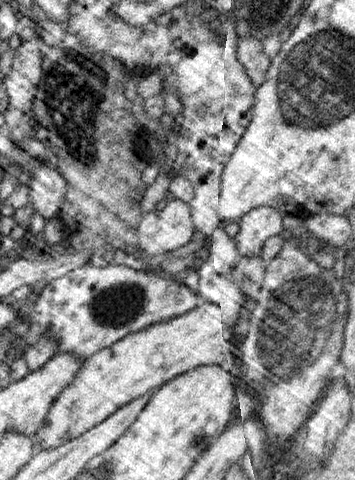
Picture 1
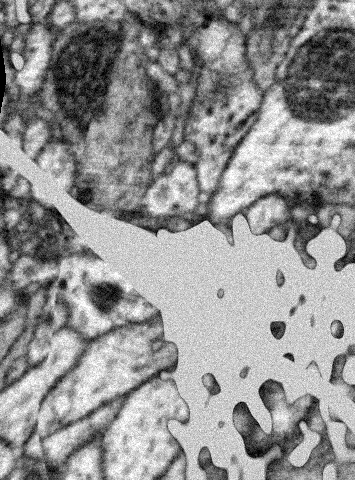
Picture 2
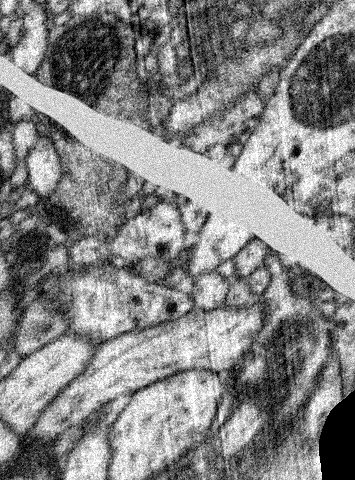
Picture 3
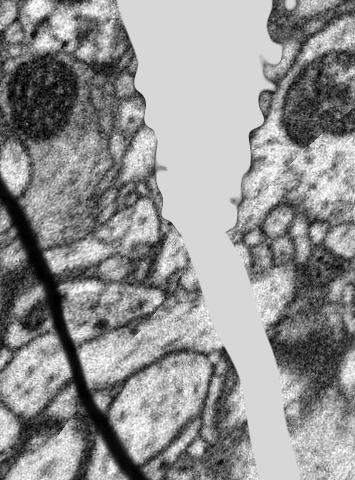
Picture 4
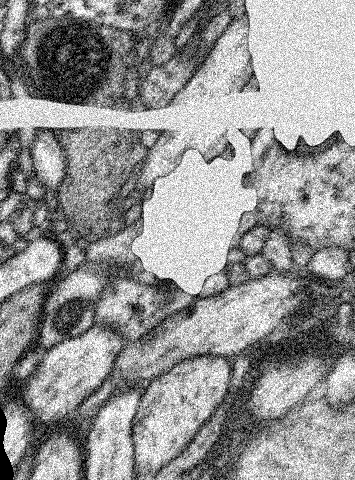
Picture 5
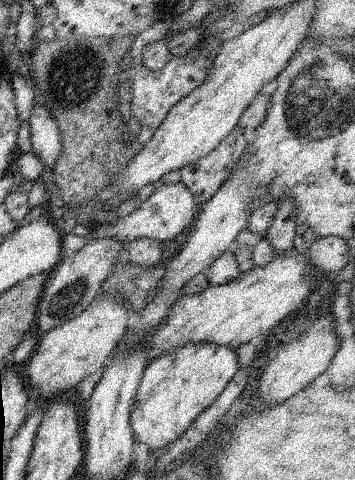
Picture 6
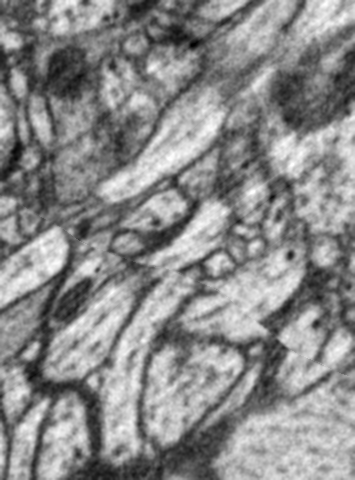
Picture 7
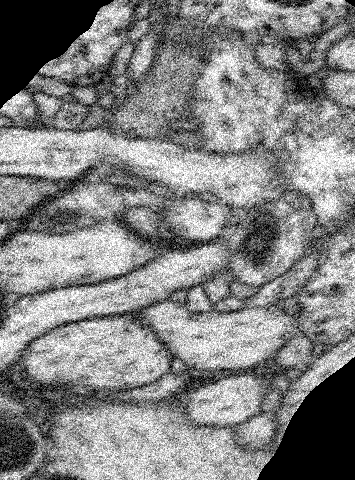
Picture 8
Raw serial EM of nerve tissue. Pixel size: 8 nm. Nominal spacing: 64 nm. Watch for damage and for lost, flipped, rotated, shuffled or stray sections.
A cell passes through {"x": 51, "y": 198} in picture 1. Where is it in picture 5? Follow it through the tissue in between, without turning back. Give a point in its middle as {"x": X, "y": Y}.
{"x": 48, "y": 160}

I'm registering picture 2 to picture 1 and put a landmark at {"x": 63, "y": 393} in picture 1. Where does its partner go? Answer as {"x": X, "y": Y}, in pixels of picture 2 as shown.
{"x": 57, "y": 377}

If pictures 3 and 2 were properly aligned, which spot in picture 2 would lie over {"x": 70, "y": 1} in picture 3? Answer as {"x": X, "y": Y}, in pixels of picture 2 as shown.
{"x": 73, "y": 11}

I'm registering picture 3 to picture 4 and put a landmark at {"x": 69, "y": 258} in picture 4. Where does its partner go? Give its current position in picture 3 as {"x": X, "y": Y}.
{"x": 111, "y": 249}

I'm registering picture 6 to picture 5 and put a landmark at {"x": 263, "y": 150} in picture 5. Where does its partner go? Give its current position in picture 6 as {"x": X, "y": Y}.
{"x": 269, "y": 132}

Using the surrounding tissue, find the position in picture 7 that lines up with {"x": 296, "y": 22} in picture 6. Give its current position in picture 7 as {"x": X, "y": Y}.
{"x": 289, "y": 9}

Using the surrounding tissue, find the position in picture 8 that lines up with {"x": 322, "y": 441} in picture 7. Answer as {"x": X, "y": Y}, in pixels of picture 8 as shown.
{"x": 181, "y": 479}

